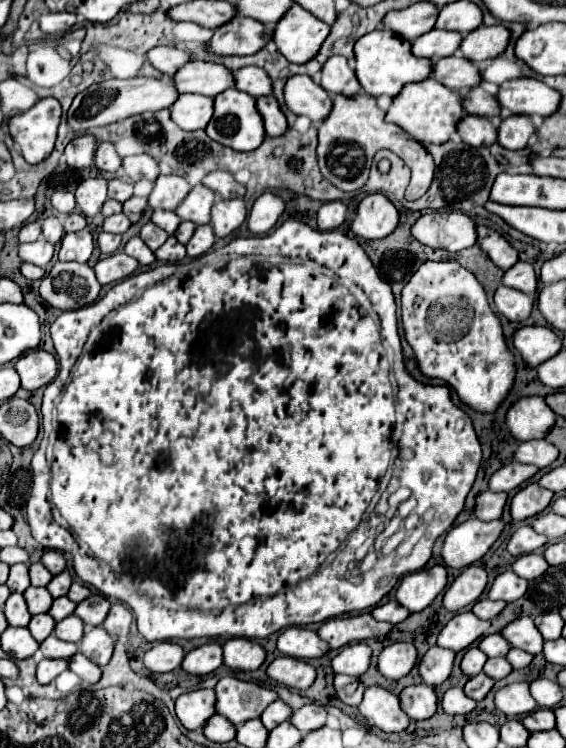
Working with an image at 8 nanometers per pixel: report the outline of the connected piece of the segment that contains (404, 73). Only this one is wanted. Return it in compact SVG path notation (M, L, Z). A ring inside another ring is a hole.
M386 29L372 31L372 33L366 33L364 37L360 37L354 45L354 55L356 55L358 83L372 97L378 97L378 95L396 97L406 83L426 79L430 75L430 65L432 65L430 59L418 59L412 55L410 41L400 39L396 33L386 31Z

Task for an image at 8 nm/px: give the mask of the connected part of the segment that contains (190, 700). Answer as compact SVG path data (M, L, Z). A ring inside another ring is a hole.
M198 689L176 699L176 715L186 729L202 729L206 719L214 715L214 689Z

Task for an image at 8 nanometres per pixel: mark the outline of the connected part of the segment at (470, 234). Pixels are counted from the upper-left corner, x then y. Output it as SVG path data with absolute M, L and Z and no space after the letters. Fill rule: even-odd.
M458 211L428 213L412 225L412 237L432 249L446 249L456 253L476 243L474 227L474 221Z

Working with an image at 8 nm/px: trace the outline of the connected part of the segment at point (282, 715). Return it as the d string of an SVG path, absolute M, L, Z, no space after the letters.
M276 699L276 701L270 703L270 707L266 707L266 711L260 715L260 721L262 721L264 727L270 731L270 729L274 729L276 725L280 725L282 721L286 721L286 719L290 717L290 713L292 713L292 709L290 709L284 701Z

